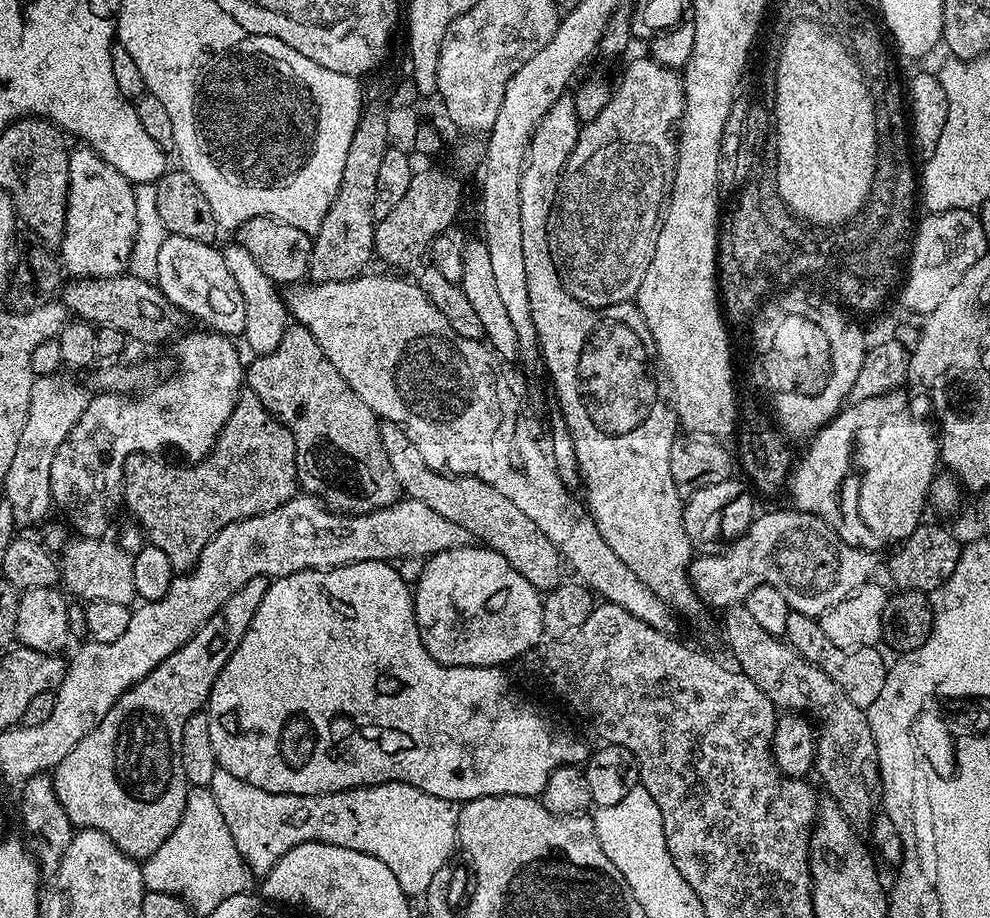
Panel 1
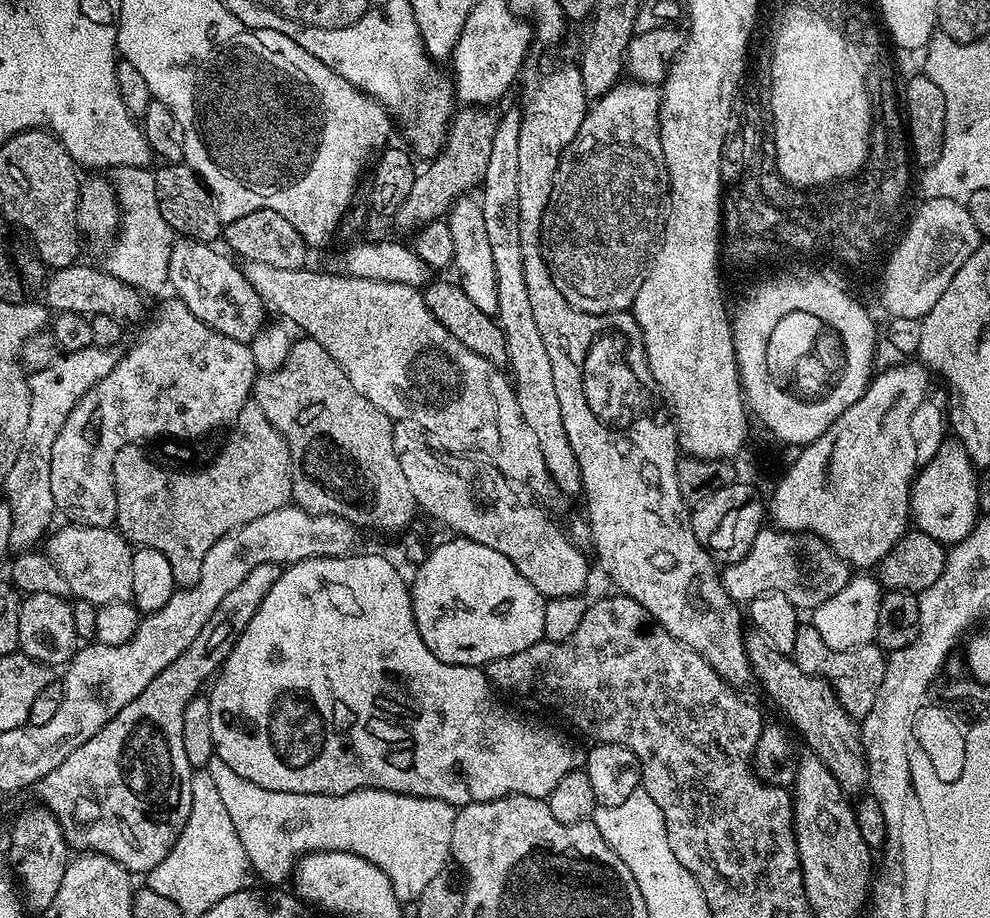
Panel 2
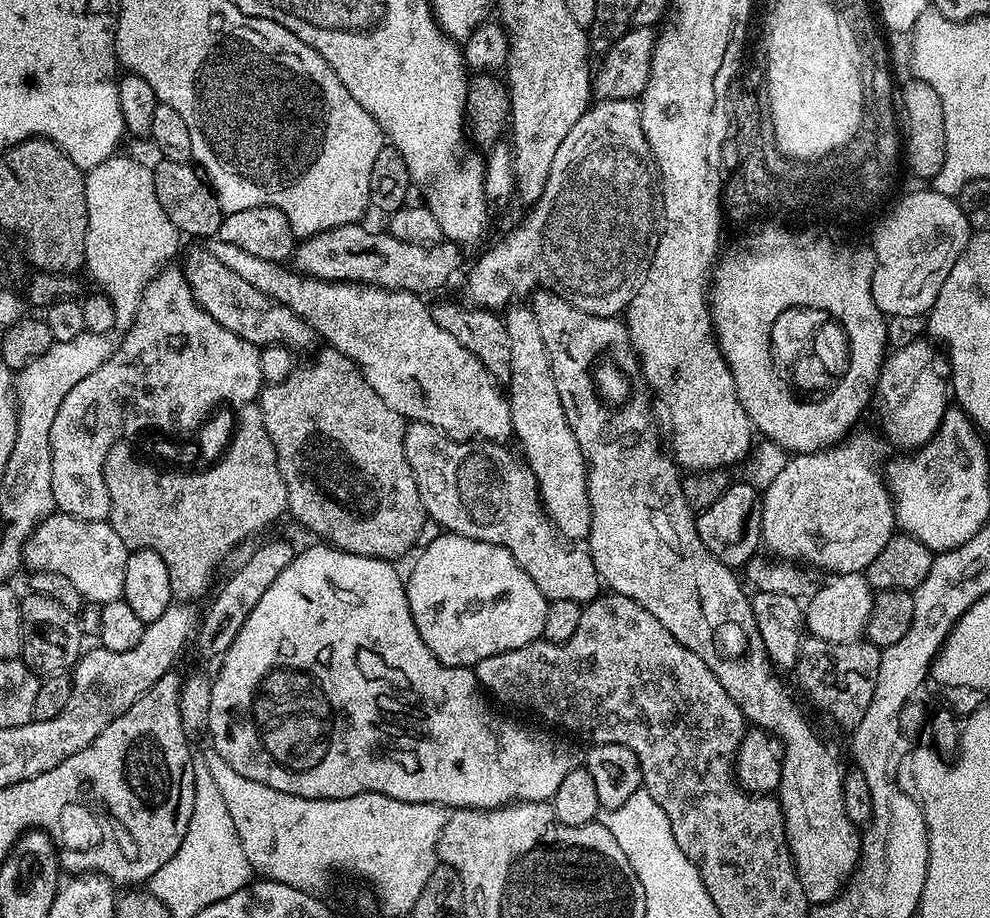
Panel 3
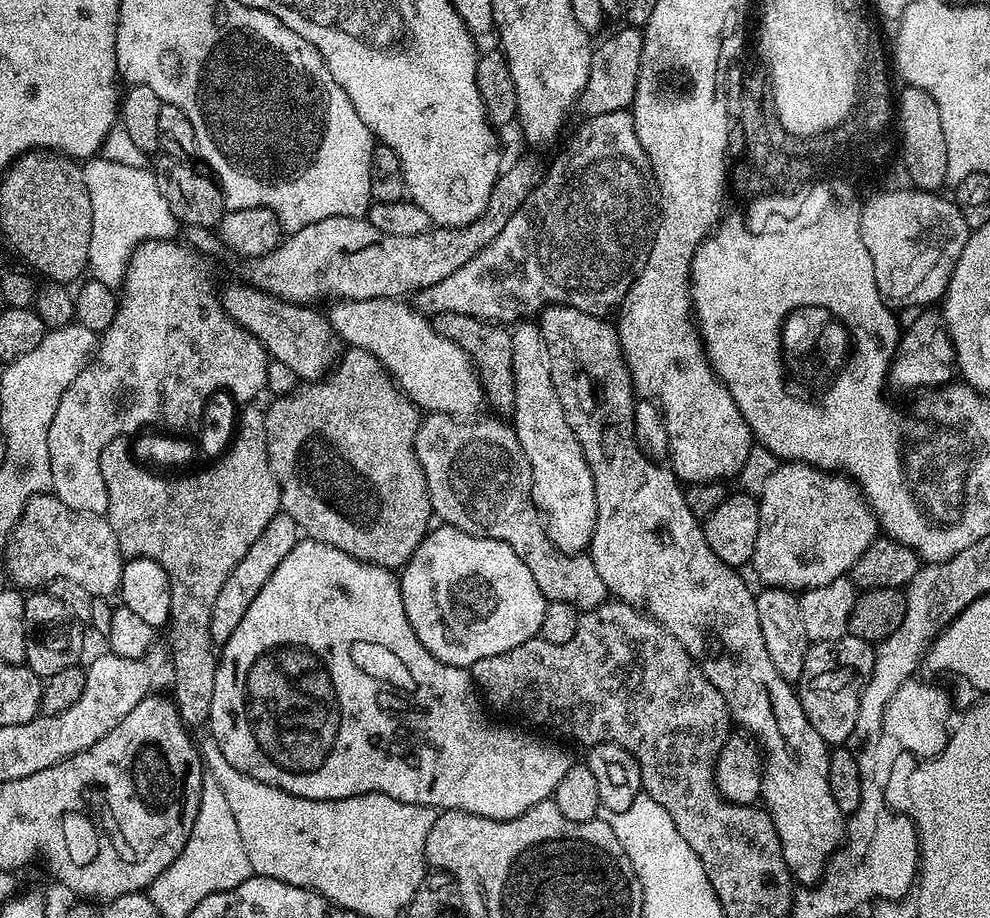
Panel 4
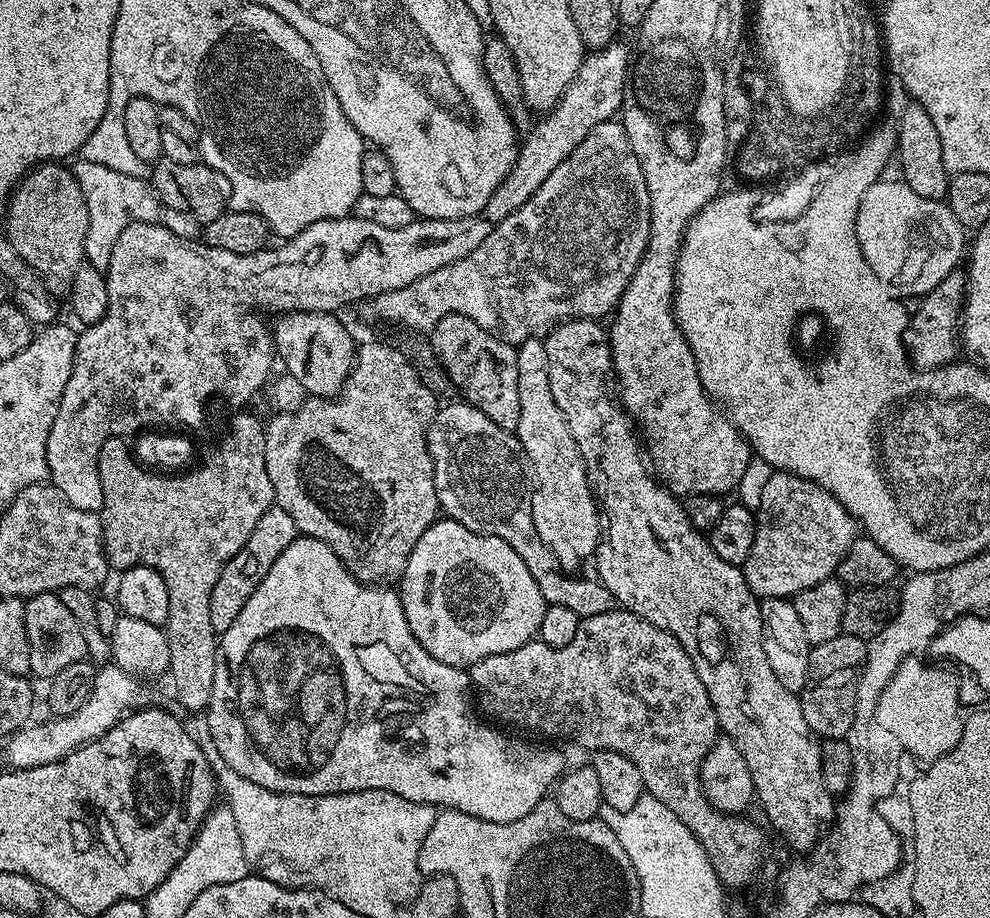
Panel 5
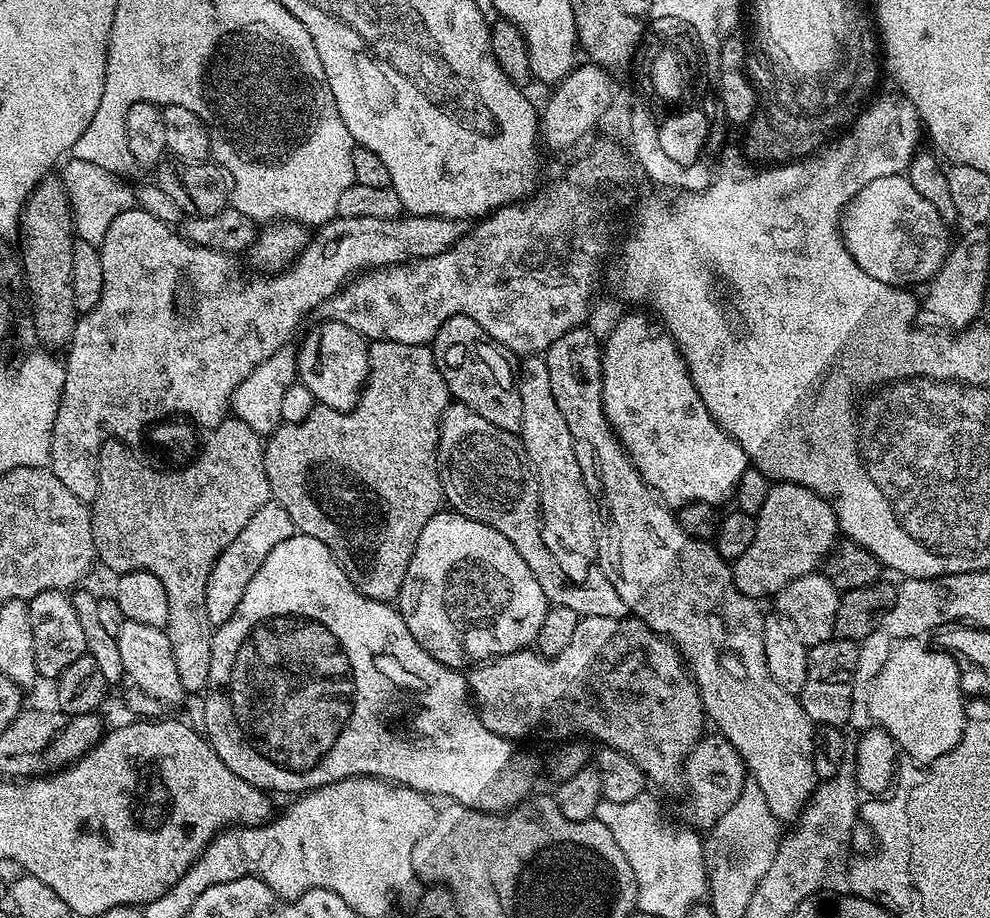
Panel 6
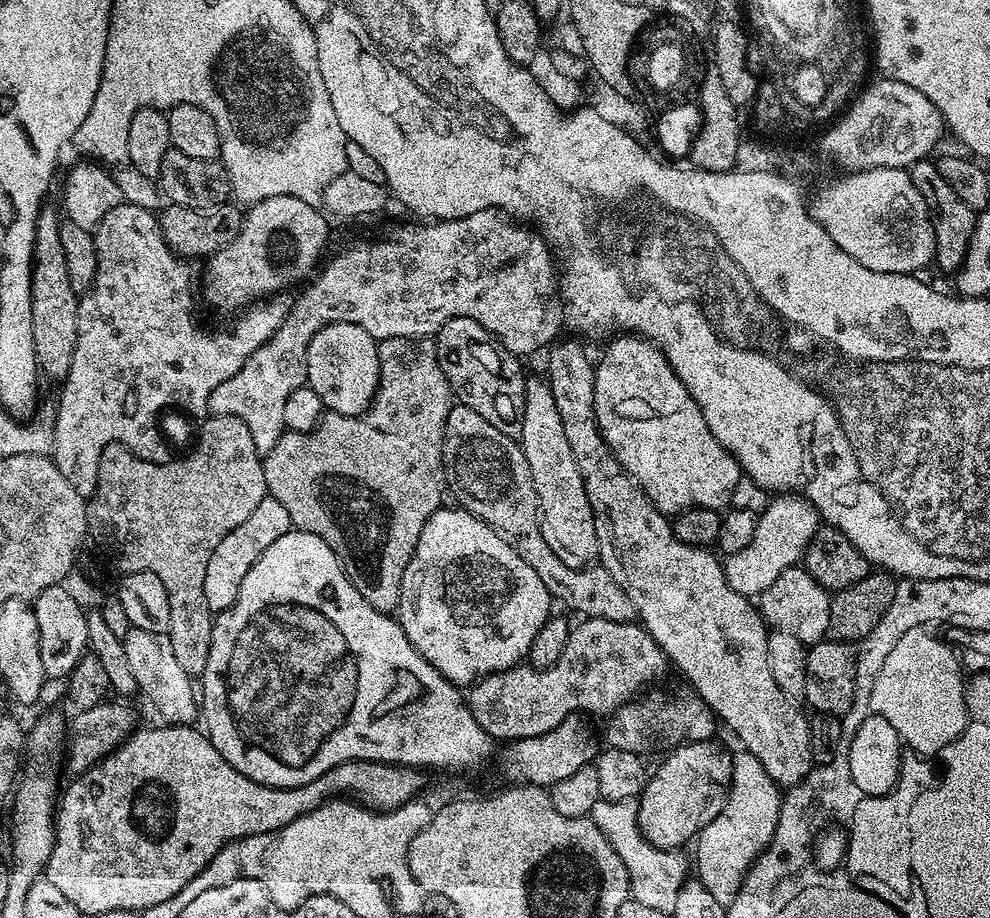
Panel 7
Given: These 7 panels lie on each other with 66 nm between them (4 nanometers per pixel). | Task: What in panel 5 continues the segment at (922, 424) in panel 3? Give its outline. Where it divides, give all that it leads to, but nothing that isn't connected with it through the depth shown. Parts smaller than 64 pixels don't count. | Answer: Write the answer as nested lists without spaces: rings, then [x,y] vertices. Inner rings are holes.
[[[957,270],[957,271],[951,272],[950,274],[946,274],[946,278],[942,278],[942,282],[938,282],[938,286],[934,286],[934,290],[930,290],[927,296],[923,297],[923,299],[921,299],[919,303],[917,303],[920,305],[917,306],[916,312],[914,308],[914,311],[911,313],[911,315],[909,315],[908,329],[905,330],[904,332],[904,343],[906,345],[907,351],[910,353],[911,363],[915,365],[917,369],[923,370],[923,368],[940,368],[940,367],[941,367],[940,369],[943,369],[945,366],[953,363],[953,361],[957,359],[956,344],[958,348],[958,341],[961,339],[961,336],[962,336],[962,305],[964,302],[965,283],[966,283],[966,276],[963,271]]]

